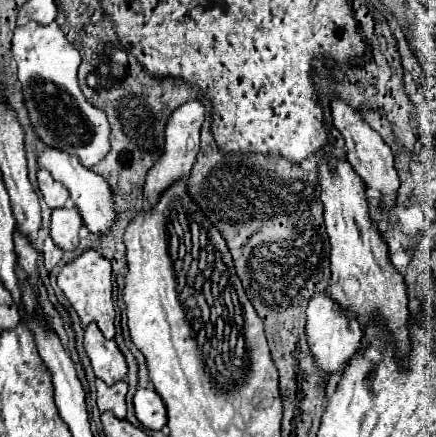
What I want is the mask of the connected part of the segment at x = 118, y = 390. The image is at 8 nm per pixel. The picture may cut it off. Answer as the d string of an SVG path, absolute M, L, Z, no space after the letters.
M97 379L97 407L101 413L113 411L119 419L125 419L127 407L125 407L125 393L127 393L127 383L115 383L107 387L101 379Z

